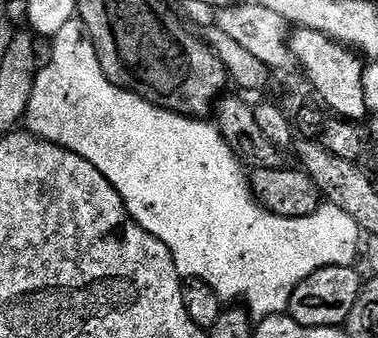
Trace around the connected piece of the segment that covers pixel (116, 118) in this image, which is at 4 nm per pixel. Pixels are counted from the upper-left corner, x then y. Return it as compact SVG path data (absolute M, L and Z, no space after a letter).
M78 17L71 18L69 24L65 24L65 28L61 28L61 32L55 34L50 46L51 59L44 66L42 63L41 69L36 73L33 92L29 96L25 115L26 129L36 138L44 138L47 142L57 144L69 152L77 152L77 156L89 160L89 164L93 164L93 168L97 168L97 172L101 172L101 176L105 176L105 180L109 180L109 184L113 184L113 188L117 188L131 219L141 228L145 228L145 232L149 232L149 236L157 236L157 240L161 240L161 244L165 244L169 248L180 278L205 280L205 284L209 284L209 288L213 288L213 292L217 292L217 296L224 304L231 304L238 300L252 319L262 320L272 318L274 314L284 313L291 305L291 297L297 284L301 284L301 280L313 276L313 272L326 266L356 265L355 257L358 254L360 257L361 254L361 231L357 220L353 220L353 216L349 216L349 212L330 204L320 205L318 212L310 214L307 218L286 218L266 210L255 199L255 194L251 191L248 171L245 169L244 163L236 158L227 141L223 139L223 133L219 131L218 125L201 118L187 118L184 114L173 113L172 110L163 110L155 103L147 102L141 96L137 96L132 90L123 90L117 84L109 81L97 60L93 40L89 36L85 24L79 21Z

